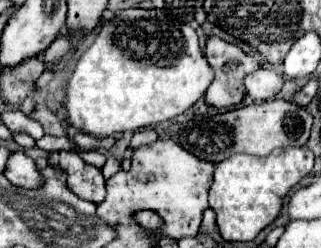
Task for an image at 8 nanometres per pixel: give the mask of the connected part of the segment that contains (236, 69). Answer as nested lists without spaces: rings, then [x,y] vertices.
[[[218,36],[208,38],[204,54],[216,72],[214,82],[206,90],[206,104],[214,108],[230,108],[240,104],[246,96],[244,78],[258,70],[260,62],[236,44],[224,42]]]

